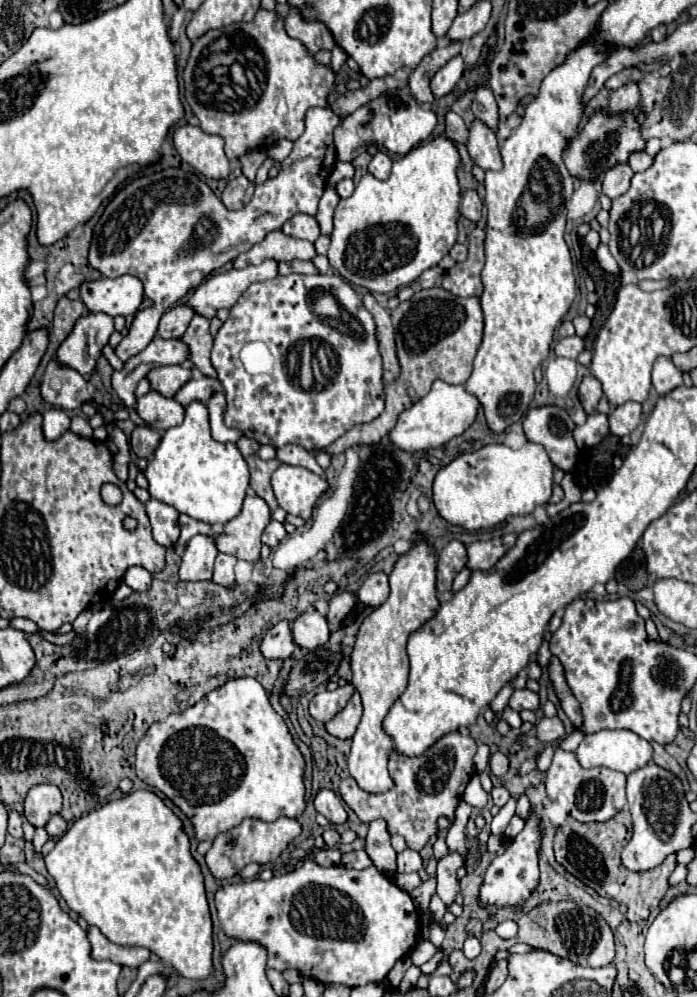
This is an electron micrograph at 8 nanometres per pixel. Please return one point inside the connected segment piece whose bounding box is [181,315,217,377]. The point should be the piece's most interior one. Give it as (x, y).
(197, 336)

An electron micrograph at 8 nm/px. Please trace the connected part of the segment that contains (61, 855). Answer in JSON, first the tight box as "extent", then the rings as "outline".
{"extent":[43,789,213,979],"outline":[[[137,789],[133,793],[127,793],[121,799],[109,801],[103,807],[83,815],[81,819],[77,819],[67,833],[63,835],[63,839],[57,841],[55,849],[51,853],[47,853],[43,857],[45,867],[49,871],[49,875],[55,879],[55,885],[61,893],[61,897],[67,901],[69,909],[75,911],[75,915],[83,917],[89,925],[95,925],[101,929],[101,933],[117,943],[117,945],[129,945],[129,947],[147,947],[151,953],[155,953],[165,965],[171,965],[177,973],[181,973],[183,977],[189,979],[205,979],[211,973],[211,951],[213,951],[213,939],[211,939],[211,915],[209,915],[209,905],[207,905],[207,897],[205,897],[205,887],[203,887],[203,873],[199,863],[193,859],[191,855],[191,843],[189,843],[189,835],[183,831],[183,821],[165,805],[165,801],[155,795],[153,791],[147,789]]]}

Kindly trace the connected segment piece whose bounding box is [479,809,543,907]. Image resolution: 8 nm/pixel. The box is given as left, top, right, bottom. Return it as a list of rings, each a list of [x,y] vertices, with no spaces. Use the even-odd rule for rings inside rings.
[[[535,809],[525,823],[525,829],[509,841],[505,851],[497,855],[485,871],[483,883],[479,887],[479,903],[483,907],[497,905],[497,907],[521,907],[533,893],[539,881],[539,843],[543,837],[543,825],[537,817]]]

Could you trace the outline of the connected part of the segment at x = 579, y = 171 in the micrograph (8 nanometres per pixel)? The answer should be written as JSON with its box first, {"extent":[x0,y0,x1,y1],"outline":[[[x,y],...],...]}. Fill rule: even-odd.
{"extent":[563,111,645,181],"outline":[[[597,111],[591,117],[591,121],[585,125],[585,129],[571,139],[563,161],[565,161],[567,169],[571,171],[571,175],[577,175],[581,179],[591,177],[595,181],[599,173],[605,173],[615,163],[627,163],[627,155],[631,151],[639,151],[643,147],[645,147],[645,143],[639,135],[639,123],[635,121],[635,113],[609,115],[607,111]]]}

